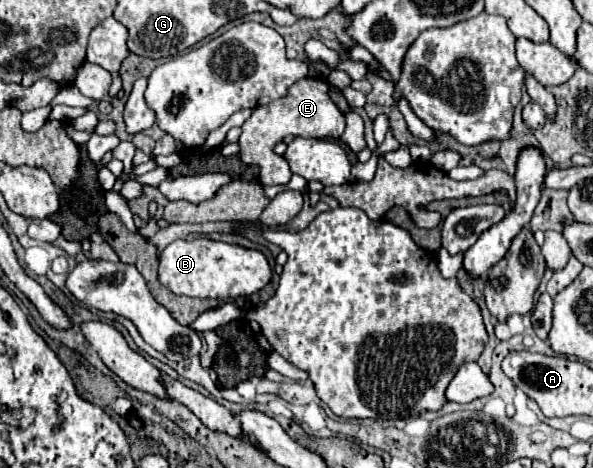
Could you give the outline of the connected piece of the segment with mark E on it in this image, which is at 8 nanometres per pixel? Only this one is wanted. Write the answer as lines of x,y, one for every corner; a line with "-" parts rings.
302,78
294,86
288,88
288,94
258,106
252,116
242,124
242,136
240,136
240,160
244,164
258,164
260,166
260,182
264,186
274,184
286,184
292,176
288,164
280,160
272,152
272,146
282,142
284,136
304,136
304,138
328,138
336,140
342,136
346,128
346,116
338,110
338,106
328,96
328,82
316,80
316,78

